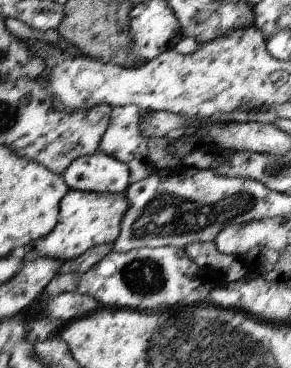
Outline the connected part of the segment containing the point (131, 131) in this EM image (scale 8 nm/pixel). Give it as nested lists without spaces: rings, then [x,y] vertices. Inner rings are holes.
[[[135,104],[126,106],[115,106],[112,109],[108,128],[101,138],[98,151],[110,155],[128,165],[130,169],[130,183],[134,184],[151,175],[151,169],[155,169],[148,156],[149,139],[141,134],[140,107]]]

